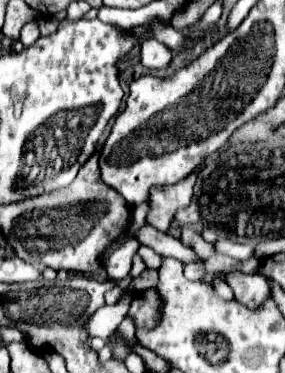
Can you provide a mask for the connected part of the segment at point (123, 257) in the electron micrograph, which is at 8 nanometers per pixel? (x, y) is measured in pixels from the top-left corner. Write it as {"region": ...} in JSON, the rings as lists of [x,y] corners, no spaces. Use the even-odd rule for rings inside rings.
{"region":[[[128,237],[118,249],[112,251],[110,261],[106,263],[106,271],[108,271],[108,277],[110,277],[112,281],[120,281],[120,279],[124,279],[124,277],[130,273],[132,255],[138,251],[138,247],[140,247],[138,239]]]}

